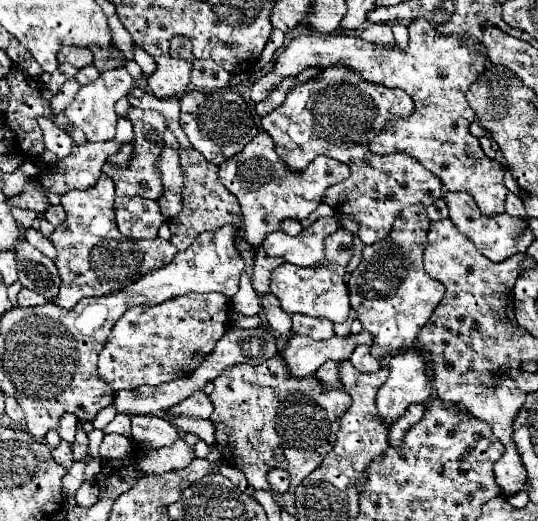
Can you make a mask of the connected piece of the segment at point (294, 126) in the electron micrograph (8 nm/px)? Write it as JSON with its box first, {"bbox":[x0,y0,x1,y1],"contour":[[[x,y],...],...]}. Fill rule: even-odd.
{"bbox":[262,67,442,245],"contour":[[[330,67],[330,69],[320,71],[316,75],[316,79],[310,79],[302,85],[292,87],[288,91],[284,103],[278,109],[274,109],[272,113],[268,113],[266,117],[262,117],[262,129],[268,131],[268,135],[274,139],[278,155],[284,157],[286,165],[292,171],[300,171],[318,155],[338,159],[352,169],[352,175],[348,181],[338,183],[328,189],[328,195],[324,195],[324,203],[328,203],[332,207],[336,207],[340,203],[338,211],[352,215],[360,223],[358,237],[366,245],[372,245],[372,243],[378,243],[388,237],[388,233],[402,209],[406,209],[410,205],[428,207],[428,203],[434,203],[436,199],[442,197],[440,179],[432,171],[428,171],[422,163],[418,163],[418,159],[412,159],[404,151],[396,151],[390,155],[376,155],[368,147],[370,141],[376,137],[376,133],[382,127],[388,127],[390,121],[396,121],[400,117],[402,119],[410,117],[412,111],[414,111],[414,101],[402,89],[388,89],[388,87],[366,81],[360,75],[356,75],[354,71],[348,71],[344,67]]]}

